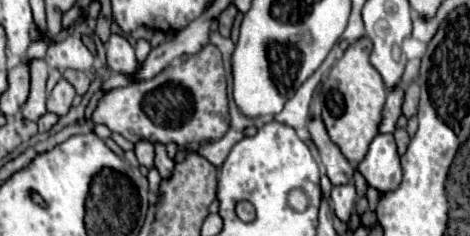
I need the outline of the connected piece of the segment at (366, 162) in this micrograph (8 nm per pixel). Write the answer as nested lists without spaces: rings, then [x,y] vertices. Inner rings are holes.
[[[378,134],[372,140],[366,158],[358,164],[358,172],[378,192],[392,192],[400,186],[402,168],[392,134]]]

